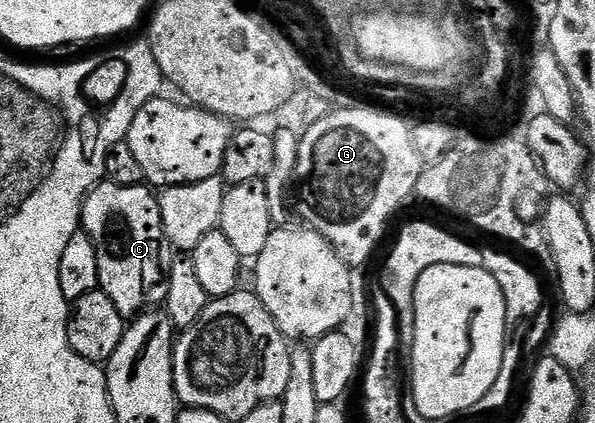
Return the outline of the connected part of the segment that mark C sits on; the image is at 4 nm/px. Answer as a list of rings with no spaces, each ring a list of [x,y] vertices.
[[[109,181],[99,183],[87,193],[82,203],[80,227],[96,245],[100,265],[98,286],[112,301],[112,305],[116,305],[123,319],[133,320],[142,312],[161,308],[165,304],[168,297],[170,266],[174,263],[176,255],[164,233],[164,221],[160,217],[158,195],[149,186],[129,187]]]

